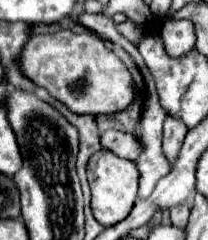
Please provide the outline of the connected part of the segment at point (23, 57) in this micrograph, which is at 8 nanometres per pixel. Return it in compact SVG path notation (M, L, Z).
M51 30L51 32L35 32L25 42L21 54L19 54L19 68L21 74L33 80L37 86L45 88L55 100L63 102L71 112L75 114L113 114L119 110L125 110L135 92L133 92L133 76L125 68L125 64L93 34L75 34L71 30Z

